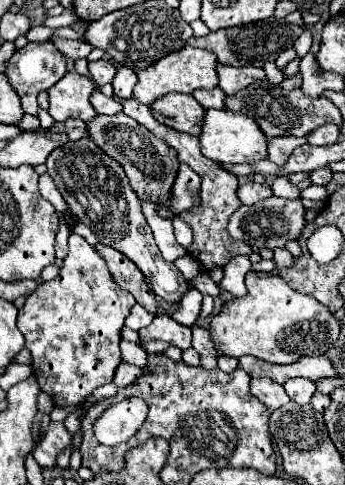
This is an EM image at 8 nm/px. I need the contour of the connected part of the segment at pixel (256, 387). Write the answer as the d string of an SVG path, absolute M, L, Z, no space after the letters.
M251 379L251 393L265 403L271 411L283 407L285 403L289 403L289 397L283 389L283 385L271 381L271 379Z

